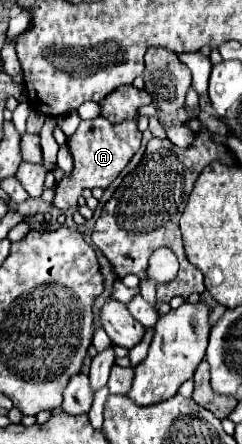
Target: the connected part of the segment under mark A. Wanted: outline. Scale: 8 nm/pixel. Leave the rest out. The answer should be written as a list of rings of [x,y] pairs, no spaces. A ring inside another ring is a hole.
[[[97,117],[91,121],[81,121],[79,129],[67,139],[67,145],[73,157],[73,171],[59,183],[55,183],[53,207],[57,207],[59,211],[77,207],[77,199],[81,197],[83,189],[107,189],[141,147],[141,131],[137,129],[137,121],[133,119],[113,125],[105,117]]]

